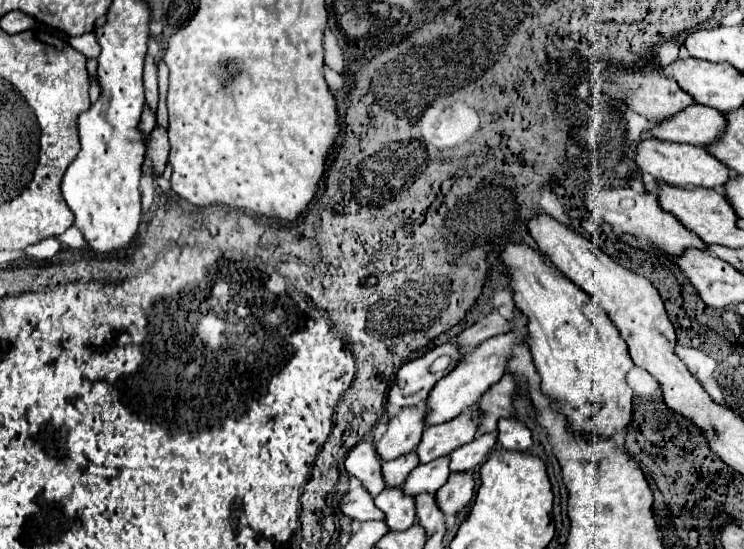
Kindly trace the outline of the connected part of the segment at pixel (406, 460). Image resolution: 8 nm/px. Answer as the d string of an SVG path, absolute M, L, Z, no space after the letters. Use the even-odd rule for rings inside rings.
M408 452L404 456L398 456L392 462L384 462L382 464L382 474L386 480L386 486L402 486L404 480L408 478L408 474L420 464L416 452Z

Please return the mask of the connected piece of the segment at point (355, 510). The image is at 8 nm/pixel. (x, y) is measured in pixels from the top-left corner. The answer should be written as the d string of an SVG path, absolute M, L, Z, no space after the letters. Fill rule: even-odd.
M364 486L350 490L342 498L342 512L350 518L360 520L360 522L364 522L364 520L384 520L384 512L380 512L380 508L376 508L374 498L368 496L368 490Z

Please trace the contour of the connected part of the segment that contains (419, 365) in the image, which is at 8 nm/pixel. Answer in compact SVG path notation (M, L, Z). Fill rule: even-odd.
M446 342L428 354L404 364L388 392L388 406L416 406L426 400L440 376L446 376L462 360L464 352Z

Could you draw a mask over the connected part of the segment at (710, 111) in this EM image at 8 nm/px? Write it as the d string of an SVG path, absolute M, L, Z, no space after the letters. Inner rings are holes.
M692 104L672 120L650 126L650 132L660 140L706 148L708 144L714 144L714 140L720 140L726 122L724 112L702 104Z

